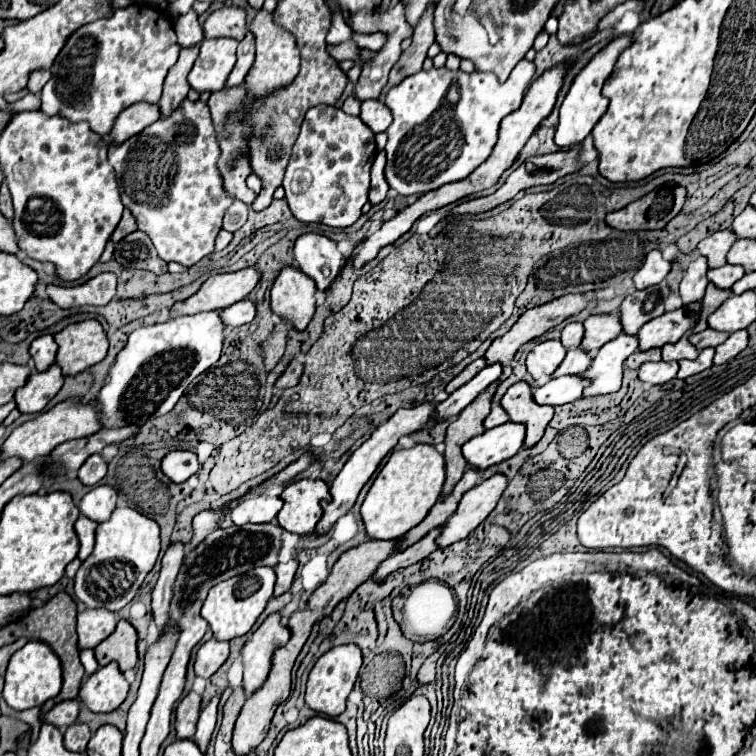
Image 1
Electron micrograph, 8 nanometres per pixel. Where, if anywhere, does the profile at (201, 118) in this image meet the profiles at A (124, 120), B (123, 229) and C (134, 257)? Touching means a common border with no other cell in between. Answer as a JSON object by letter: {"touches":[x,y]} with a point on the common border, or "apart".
{"A":{"touches":[136,133]},"B":{"touches":[133,216]},"C":{"touches":[153,245]}}

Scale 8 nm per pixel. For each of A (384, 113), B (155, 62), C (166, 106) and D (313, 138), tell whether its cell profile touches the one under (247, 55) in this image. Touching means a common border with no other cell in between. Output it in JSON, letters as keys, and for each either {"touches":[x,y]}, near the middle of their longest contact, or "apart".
{"A":"apart","B":"apart","C":"apart","D":"apart"}

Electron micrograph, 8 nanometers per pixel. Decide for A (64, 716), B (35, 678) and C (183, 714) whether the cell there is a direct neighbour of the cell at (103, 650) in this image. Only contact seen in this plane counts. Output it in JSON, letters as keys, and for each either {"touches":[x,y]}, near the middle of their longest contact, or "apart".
{"A":"apart","B":"apart","C":"apart"}

